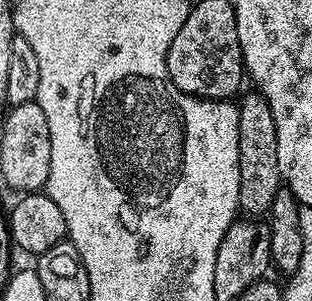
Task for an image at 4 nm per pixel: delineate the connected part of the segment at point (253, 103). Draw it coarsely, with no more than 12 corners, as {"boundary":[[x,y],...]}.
{"boundary":[[239,100],[239,208],[268,213],[283,186],[275,116]]}

